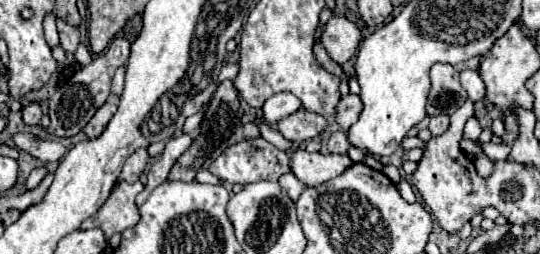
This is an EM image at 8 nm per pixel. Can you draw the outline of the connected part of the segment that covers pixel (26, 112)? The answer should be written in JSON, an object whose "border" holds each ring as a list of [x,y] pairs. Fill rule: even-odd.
{"border":[[[32,103],[32,105],[28,105],[28,107],[22,109],[22,121],[26,125],[38,125],[40,117],[42,117],[42,109],[36,103]]]}

